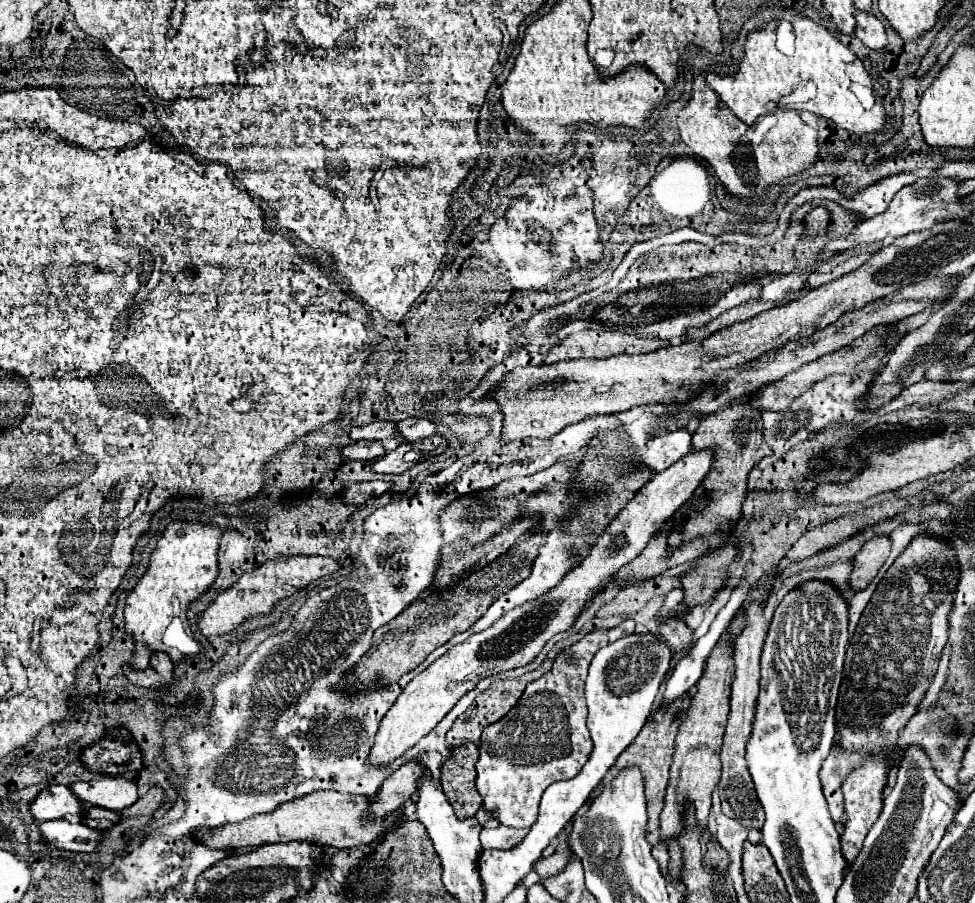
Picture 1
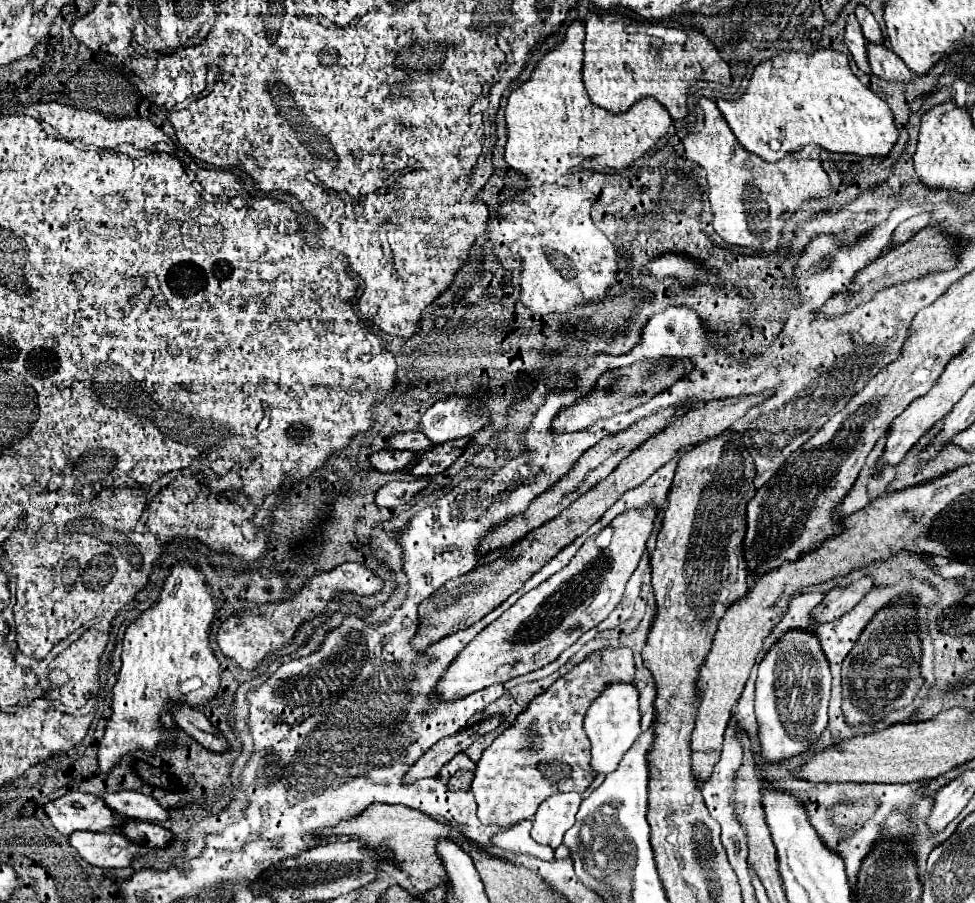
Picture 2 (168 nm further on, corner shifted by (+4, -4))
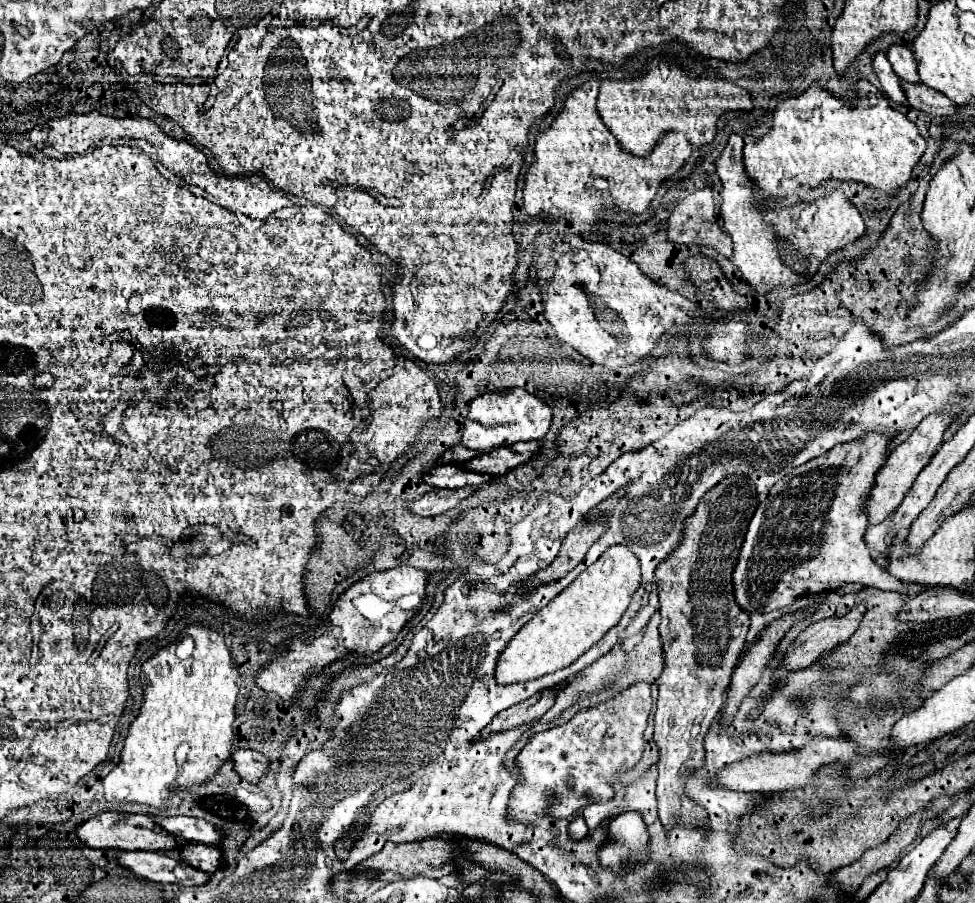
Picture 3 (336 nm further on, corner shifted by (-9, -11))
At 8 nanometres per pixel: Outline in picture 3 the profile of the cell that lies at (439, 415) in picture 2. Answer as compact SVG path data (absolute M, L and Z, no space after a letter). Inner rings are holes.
M512 388L506 396L502 394L484 394L472 400L468 410L468 420L464 422L462 444L472 450L498 448L500 444L516 444L520 440L542 440L552 426L552 410L534 394Z

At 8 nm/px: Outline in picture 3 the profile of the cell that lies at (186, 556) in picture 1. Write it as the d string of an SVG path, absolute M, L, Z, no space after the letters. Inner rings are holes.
M188 626L181 640L162 648L156 656L144 662L144 704L140 716L132 722L128 738L122 748L120 764L104 778L104 798L108 802L136 802L148 804L158 810L178 808L192 786L210 782L224 762L230 760L232 748L232 722L236 704L236 678L238 670L232 662L230 650L224 644L222 634Z

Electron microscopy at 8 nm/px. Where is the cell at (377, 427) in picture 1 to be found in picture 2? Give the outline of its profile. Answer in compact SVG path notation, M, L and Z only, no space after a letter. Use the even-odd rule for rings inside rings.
M407 431L407 433L395 433L387 439L387 445L391 449L407 449L413 453L421 453L421 449L429 449L431 443L423 437L419 431Z

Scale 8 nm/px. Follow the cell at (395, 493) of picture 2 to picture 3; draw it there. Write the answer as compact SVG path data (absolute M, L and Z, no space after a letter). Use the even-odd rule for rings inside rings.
M458 488L458 490L432 490L430 494L424 494L420 500L416 500L414 504L410 504L410 510L420 514L420 516L438 516L438 514L446 514L448 510L456 508L462 500L466 500L468 496L472 496L476 492L476 488Z

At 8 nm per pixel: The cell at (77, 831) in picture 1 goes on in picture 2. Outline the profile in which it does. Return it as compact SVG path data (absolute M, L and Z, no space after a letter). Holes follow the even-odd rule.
M75 831L69 835L69 845L91 865L97 867L127 867L147 847L139 847L121 833L91 833Z

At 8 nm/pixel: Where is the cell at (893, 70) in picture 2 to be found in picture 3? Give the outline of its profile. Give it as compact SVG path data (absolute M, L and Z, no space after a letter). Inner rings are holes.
M902 82L908 104L932 118L952 118L952 114L956 112L956 104L950 102L944 94L936 94L934 90L924 88L924 84L908 84Z

